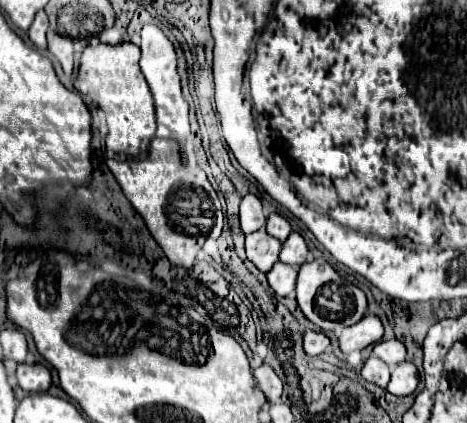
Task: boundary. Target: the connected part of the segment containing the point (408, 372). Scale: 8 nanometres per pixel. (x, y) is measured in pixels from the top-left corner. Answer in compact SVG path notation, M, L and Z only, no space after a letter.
M403 361L391 369L391 381L387 385L387 391L403 397L403 395L411 395L417 389L417 385L419 385L419 375L415 365L409 361Z

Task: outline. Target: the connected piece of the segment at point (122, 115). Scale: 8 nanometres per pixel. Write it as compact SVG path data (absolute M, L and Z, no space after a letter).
M125 41L119 45L101 43L95 47L87 47L81 55L79 75L73 83L73 87L87 95L87 89L93 89L95 101L99 109L107 115L107 139L105 145L109 151L115 153L127 153L127 155L141 155L149 151L149 143L155 137L155 103L153 95L145 83L145 77L139 69L139 57L141 51L137 45Z

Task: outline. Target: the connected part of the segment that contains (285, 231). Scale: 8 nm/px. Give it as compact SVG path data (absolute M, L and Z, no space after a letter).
M271 213L269 219L267 219L267 233L285 241L291 233L291 225L287 219L283 219L279 213Z

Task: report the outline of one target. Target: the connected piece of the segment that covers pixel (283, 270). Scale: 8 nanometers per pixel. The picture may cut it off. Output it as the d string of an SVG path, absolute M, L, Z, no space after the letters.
M277 261L271 271L267 273L267 281L271 285L271 289L277 295L283 297L293 297L295 293L295 279L297 279L297 269L291 265L285 265L281 261Z

